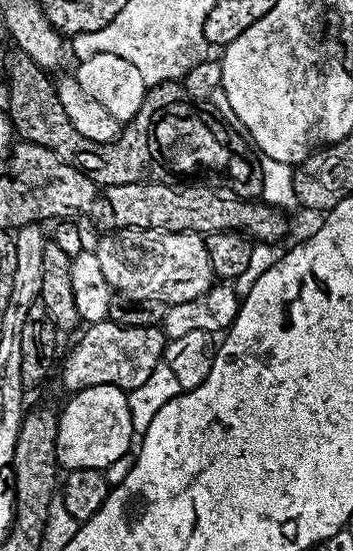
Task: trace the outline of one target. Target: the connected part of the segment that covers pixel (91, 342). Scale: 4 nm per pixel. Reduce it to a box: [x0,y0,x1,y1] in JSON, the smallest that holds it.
[58,318,168,394]

